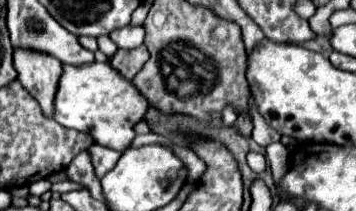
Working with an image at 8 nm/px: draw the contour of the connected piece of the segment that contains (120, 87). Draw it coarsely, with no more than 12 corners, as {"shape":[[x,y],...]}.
{"shape":[[110,63],[64,67],[60,125],[124,151],[148,101]]}

